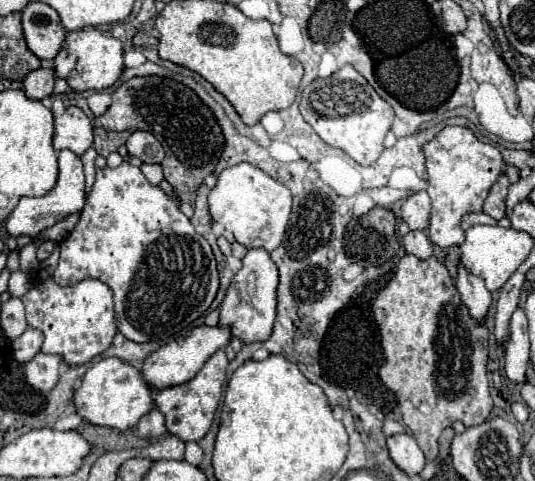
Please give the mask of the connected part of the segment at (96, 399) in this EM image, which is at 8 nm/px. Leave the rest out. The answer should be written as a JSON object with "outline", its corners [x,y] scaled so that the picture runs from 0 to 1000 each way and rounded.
{"outline":[[[217,742],[187,746],[176,755],[153,784],[150,805],[138,813],[135,834],[142,842],[146,863],[164,875],[168,884],[191,884],[191,888],[213,888],[213,892],[247,892],[262,875],[269,859],[277,859],[288,846],[284,813],[265,792],[262,767],[250,759],[239,759]]]}

